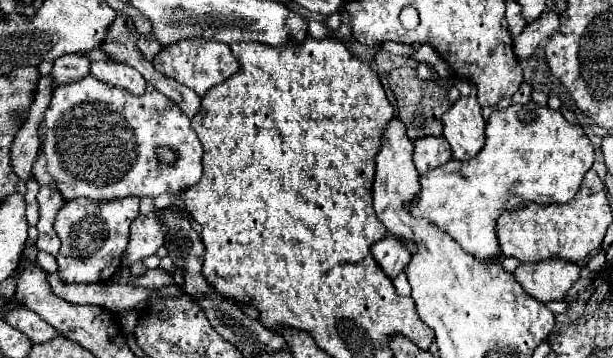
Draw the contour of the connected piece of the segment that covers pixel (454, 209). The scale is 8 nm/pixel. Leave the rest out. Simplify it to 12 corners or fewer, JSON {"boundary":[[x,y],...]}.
{"boundary":[[535,101],[493,111],[485,147],[421,175],[409,213],[481,263],[499,215],[569,201],[579,125]]}

